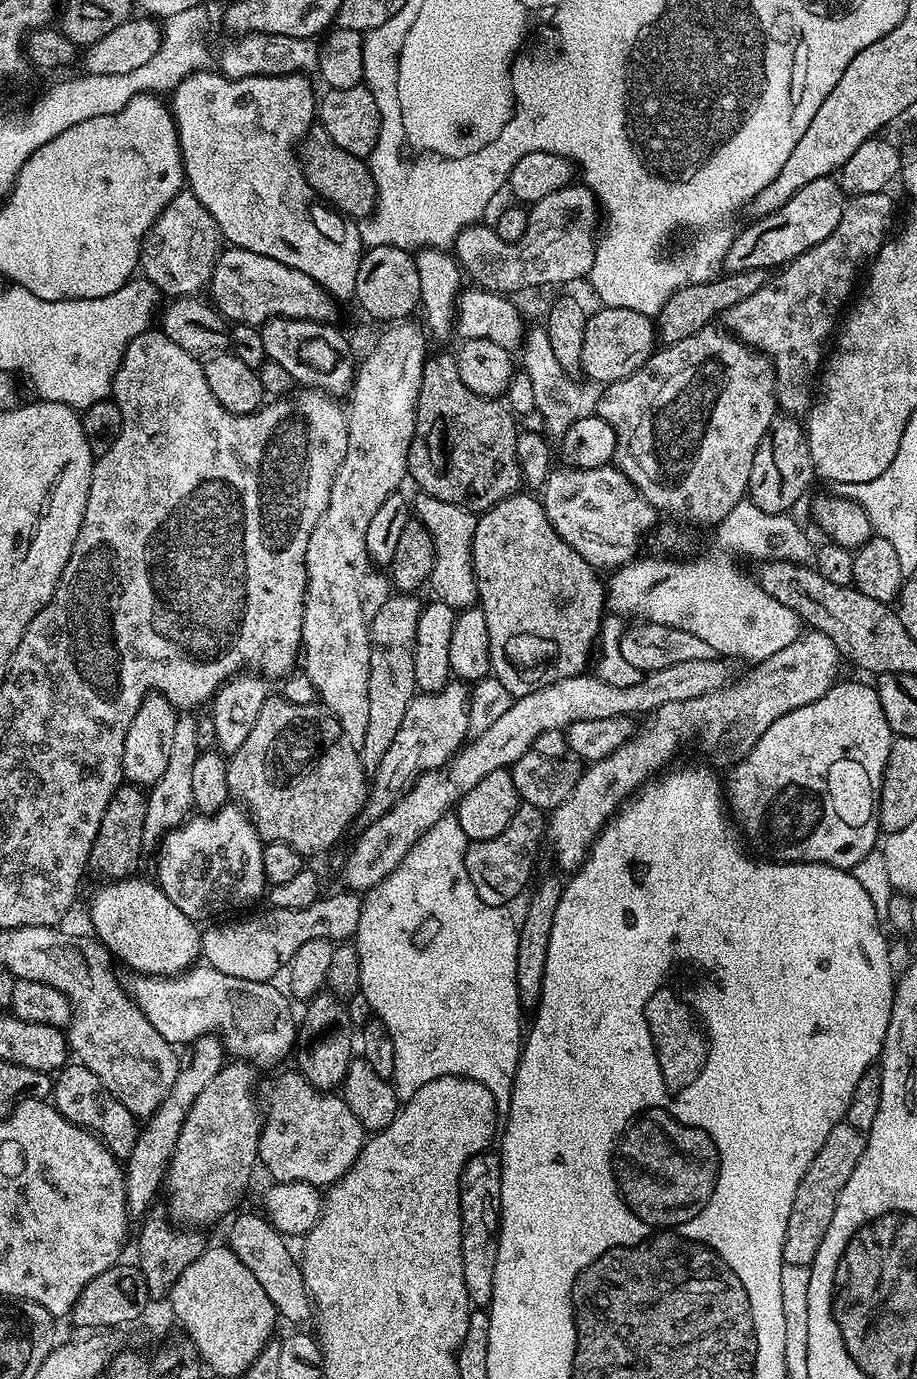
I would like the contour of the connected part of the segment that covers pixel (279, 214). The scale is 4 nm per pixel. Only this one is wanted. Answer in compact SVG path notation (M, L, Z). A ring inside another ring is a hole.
M216 70L191 72L177 88L172 89L170 111L172 120L176 124L176 137L180 143L180 160L184 164L187 191L192 192L194 198L198 198L198 202L202 202L202 206L206 208L210 218L214 218L221 237L233 248L250 250L254 254L274 258L274 262L282 262L282 266L302 270L302 274L308 274L318 286L322 286L330 295L336 297L337 301L351 301L356 294L356 275L362 255L360 229L349 217L337 212L335 208L329 206L313 192L312 187L308 185L308 179L304 176L304 165L298 155L298 149L301 147L304 137L308 135L308 129L313 127L318 116L318 100L315 95L312 97L312 84L308 79L307 75L297 74L294 76L247 76L231 80L229 76Z

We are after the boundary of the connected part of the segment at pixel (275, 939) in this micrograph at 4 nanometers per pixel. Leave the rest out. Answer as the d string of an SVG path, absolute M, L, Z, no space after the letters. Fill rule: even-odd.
M339 890L330 896L317 899L306 910L286 910L267 907L248 917L232 918L201 933L201 955L212 968L247 981L267 983L283 964L288 964L295 951L308 940L326 939L333 944L349 941L356 933L361 918L363 899L351 890Z

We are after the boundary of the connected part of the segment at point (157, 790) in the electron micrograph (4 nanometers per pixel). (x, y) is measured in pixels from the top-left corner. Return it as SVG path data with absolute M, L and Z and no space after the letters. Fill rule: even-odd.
M184 714L179 717L174 726L174 738L170 742L170 759L166 761L166 770L158 782L147 789L148 805L146 806L146 826L142 830L142 842L145 849L152 850L164 839L166 832L179 828L185 820L193 815L191 769L197 754L198 730L197 717Z

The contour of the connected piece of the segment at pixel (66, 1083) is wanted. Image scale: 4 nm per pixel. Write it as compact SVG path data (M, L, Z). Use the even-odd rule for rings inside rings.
M69 1062L55 1073L50 1100L67 1120L79 1128L94 1132L117 1160L123 1162L128 1159L134 1150L134 1142L138 1142L141 1129L138 1117L130 1114L130 1110L126 1110L126 1106L122 1106L122 1102L118 1102L118 1098L114 1098L114 1094L110 1094L102 1082L98 1082L98 1078L85 1064Z

